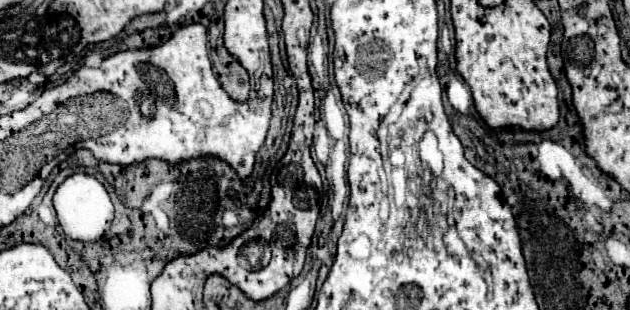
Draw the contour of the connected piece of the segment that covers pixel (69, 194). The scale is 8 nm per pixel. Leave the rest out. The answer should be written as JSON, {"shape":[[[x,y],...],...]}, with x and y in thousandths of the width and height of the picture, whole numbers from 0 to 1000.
{"shape":[[[135,555],[113,561],[100,581],[100,594],[94,594],[94,606],[87,613],[87,632],[84,632],[84,665],[90,677],[90,710],[100,735],[100,748],[110,768],[132,774],[132,781],[160,774],[181,706],[181,661],[170,606],[151,568],[135,561]]]}

